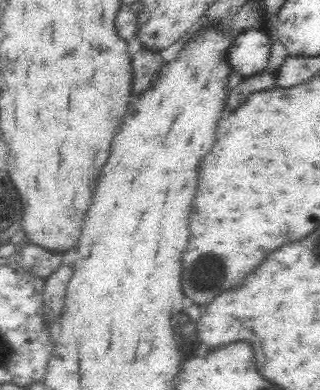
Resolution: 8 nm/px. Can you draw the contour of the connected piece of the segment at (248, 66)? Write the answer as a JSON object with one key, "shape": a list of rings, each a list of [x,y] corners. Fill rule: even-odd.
{"shape":[[[261,28],[236,34],[235,42],[229,48],[232,70],[243,78],[266,72],[273,43],[274,38],[264,33]]]}

